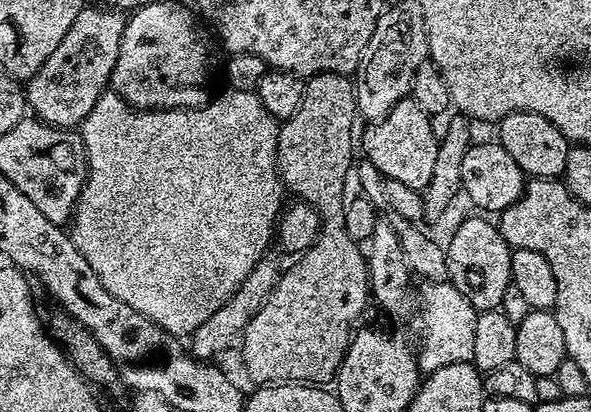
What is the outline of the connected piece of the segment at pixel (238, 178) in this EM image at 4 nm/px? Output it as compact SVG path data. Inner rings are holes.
M109 88L104 91L104 95L98 100L98 104L94 104L90 116L86 116L86 120L82 123L82 133L88 151L88 179L84 181L84 188L80 193L80 199L76 202L76 212L70 219L72 242L82 252L82 256L86 256L90 268L94 268L94 272L98 272L98 280L102 280L102 284L110 293L114 296L118 296L118 300L126 300L126 304L130 304L130 308L142 312L142 316L146 316L151 322L159 324L167 334L191 336L197 328L202 324L206 324L206 320L210 320L210 316L214 316L216 309L244 283L246 276L250 276L254 264L258 264L258 260L265 257L267 250L264 249L270 244L273 245L276 224L282 213L282 207L285 205L284 198L286 199L286 187L280 180L280 168L276 164L277 119L272 118L270 112L266 112L266 108L262 104L259 93L251 90L233 90L231 88L225 89L225 91L225 94L217 93L215 96L209 98L208 103L204 106L199 106L197 110L137 110L133 108L122 95L117 94L115 90Z

